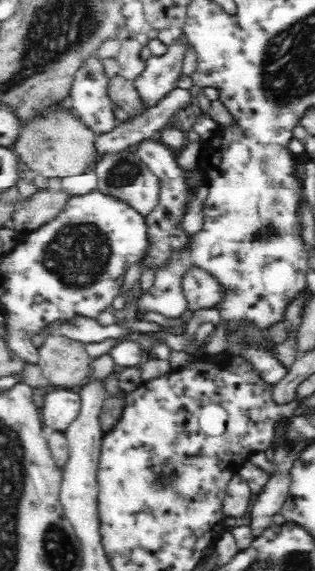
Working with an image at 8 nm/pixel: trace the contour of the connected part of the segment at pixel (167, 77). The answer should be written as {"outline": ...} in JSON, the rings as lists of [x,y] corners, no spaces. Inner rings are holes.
{"outline":[[[177,30],[173,44],[168,46],[166,54],[150,57],[145,61],[142,74],[137,76],[134,84],[139,95],[152,108],[162,97],[177,87],[178,79],[182,75],[184,52],[188,48],[188,39],[185,32]]]}

